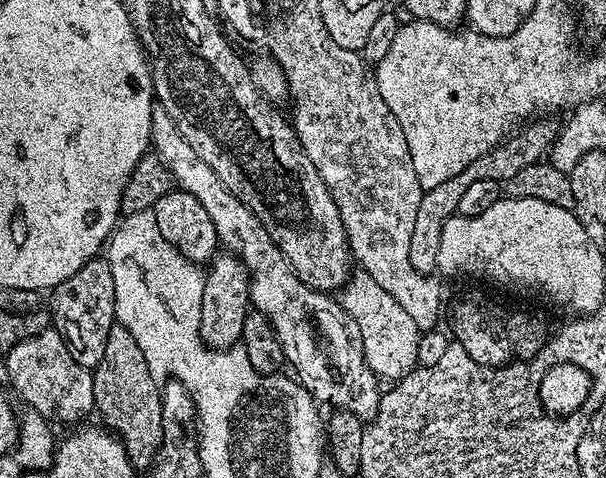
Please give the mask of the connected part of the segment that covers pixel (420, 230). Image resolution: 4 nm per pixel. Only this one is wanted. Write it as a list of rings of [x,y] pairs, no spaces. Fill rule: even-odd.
[[[538,116],[527,121],[521,128],[515,129],[509,136],[497,142],[491,150],[484,152],[484,156],[472,160],[472,164],[468,164],[468,168],[464,168],[459,175],[452,176],[451,179],[444,180],[438,187],[423,193],[420,209],[416,214],[416,222],[413,225],[412,241],[409,245],[409,260],[412,263],[412,268],[427,276],[433,275],[437,271],[440,233],[442,233],[447,220],[455,217],[460,199],[464,196],[469,185],[485,178],[497,178],[499,182],[505,184],[509,178],[516,176],[516,172],[528,168],[528,164],[541,162],[549,155],[550,147],[558,139],[560,129],[560,122],[554,118],[557,117]]]

